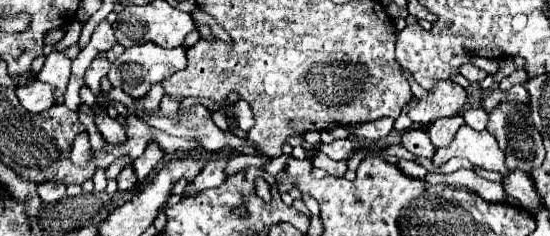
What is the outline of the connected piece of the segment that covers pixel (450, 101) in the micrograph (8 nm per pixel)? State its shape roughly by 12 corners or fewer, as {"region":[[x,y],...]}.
{"region":[[440,80],[426,98],[416,98],[408,116],[418,126],[456,116],[466,90]]}

